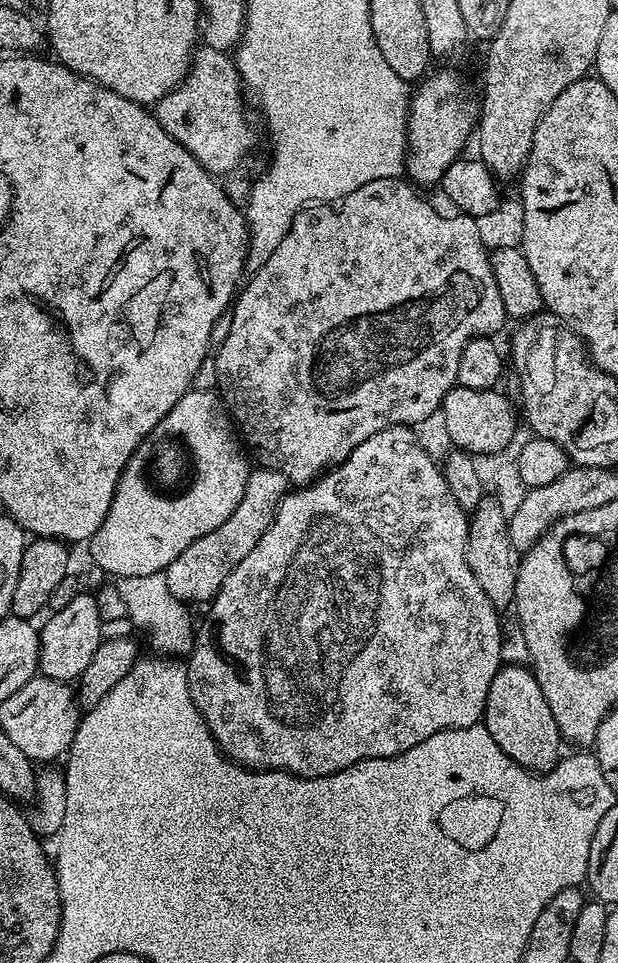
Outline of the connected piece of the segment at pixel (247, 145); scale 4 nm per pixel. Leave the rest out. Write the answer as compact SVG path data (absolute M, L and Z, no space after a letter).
M207 46L192 53L192 64L184 81L154 105L156 121L198 162L217 178L224 178L248 156L256 144L256 128L244 109L246 93L240 82L240 71L229 53Z

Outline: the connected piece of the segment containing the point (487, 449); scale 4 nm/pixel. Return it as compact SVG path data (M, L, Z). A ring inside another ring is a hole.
M459 386L452 388L444 399L442 405L442 417L444 416L444 428L448 431L448 436L452 439L451 447L469 452L473 457L478 455L494 454L502 451L504 447L511 445L516 436L516 416L518 420L518 408L511 399L505 396L503 391L496 388L486 390L470 390Z

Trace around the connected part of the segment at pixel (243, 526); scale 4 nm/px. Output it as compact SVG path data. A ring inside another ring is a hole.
M259 466L253 467L248 473L248 481L242 490L242 502L234 506L234 514L218 526L218 530L210 530L210 534L202 534L198 542L190 542L174 562L165 568L163 573L166 586L170 586L170 594L184 601L189 606L195 604L207 605L220 592L220 588L230 578L234 566L258 546L258 538L266 534L276 517L278 506L284 501L290 485L284 475L278 470L270 470Z

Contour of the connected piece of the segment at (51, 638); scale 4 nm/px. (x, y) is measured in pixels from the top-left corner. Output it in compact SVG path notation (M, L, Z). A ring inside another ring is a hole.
M82 590L62 610L51 613L40 633L40 663L38 672L41 676L48 676L51 680L75 681L90 660L94 657L94 650L98 650L102 639L100 633L100 604L88 593Z

